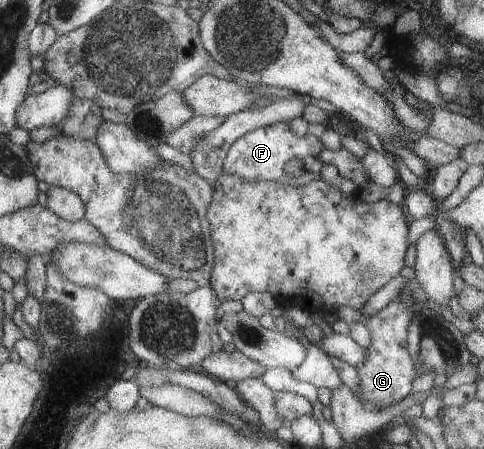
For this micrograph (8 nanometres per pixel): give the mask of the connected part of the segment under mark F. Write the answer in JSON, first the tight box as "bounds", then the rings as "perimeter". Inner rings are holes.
{"bounds":[221,122,361,187],"perimeter":[[[277,122],[252,129],[238,137],[225,154],[221,172],[242,177],[244,180],[278,181],[281,185],[293,187],[319,179],[319,169],[327,163],[337,168],[339,178],[351,179],[351,171],[361,169],[360,159],[343,147],[337,150],[326,149],[317,136],[307,133],[304,137],[297,137],[288,126],[286,122]],[[291,158],[299,159],[304,167],[304,172],[298,178],[289,177],[283,172],[283,164]]]}

